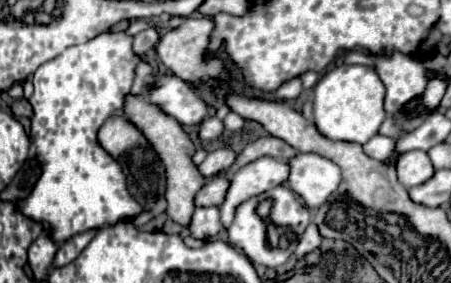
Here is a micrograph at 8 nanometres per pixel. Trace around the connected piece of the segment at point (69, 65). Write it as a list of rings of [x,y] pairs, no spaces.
[[[101,33],[85,45],[75,45],[65,49],[59,57],[43,63],[33,77],[35,93],[29,103],[33,105],[31,117],[31,135],[37,147],[37,159],[43,165],[43,175],[31,191],[29,199],[19,203],[19,211],[35,221],[47,221],[53,227],[51,239],[63,243],[65,239],[93,229],[113,225],[119,219],[131,219],[143,211],[143,207],[129,195],[123,171],[119,163],[103,151],[95,141],[97,129],[107,117],[123,107],[123,97],[131,91],[133,71],[139,63],[139,57],[131,51],[131,37],[125,33]]]

